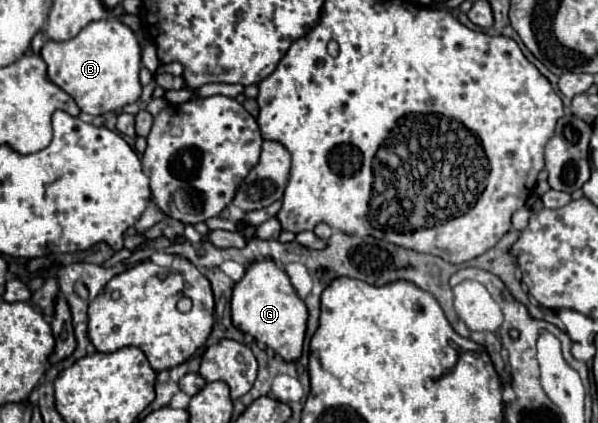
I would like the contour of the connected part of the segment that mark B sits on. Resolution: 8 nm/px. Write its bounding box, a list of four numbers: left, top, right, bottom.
[42,19,142,117]

